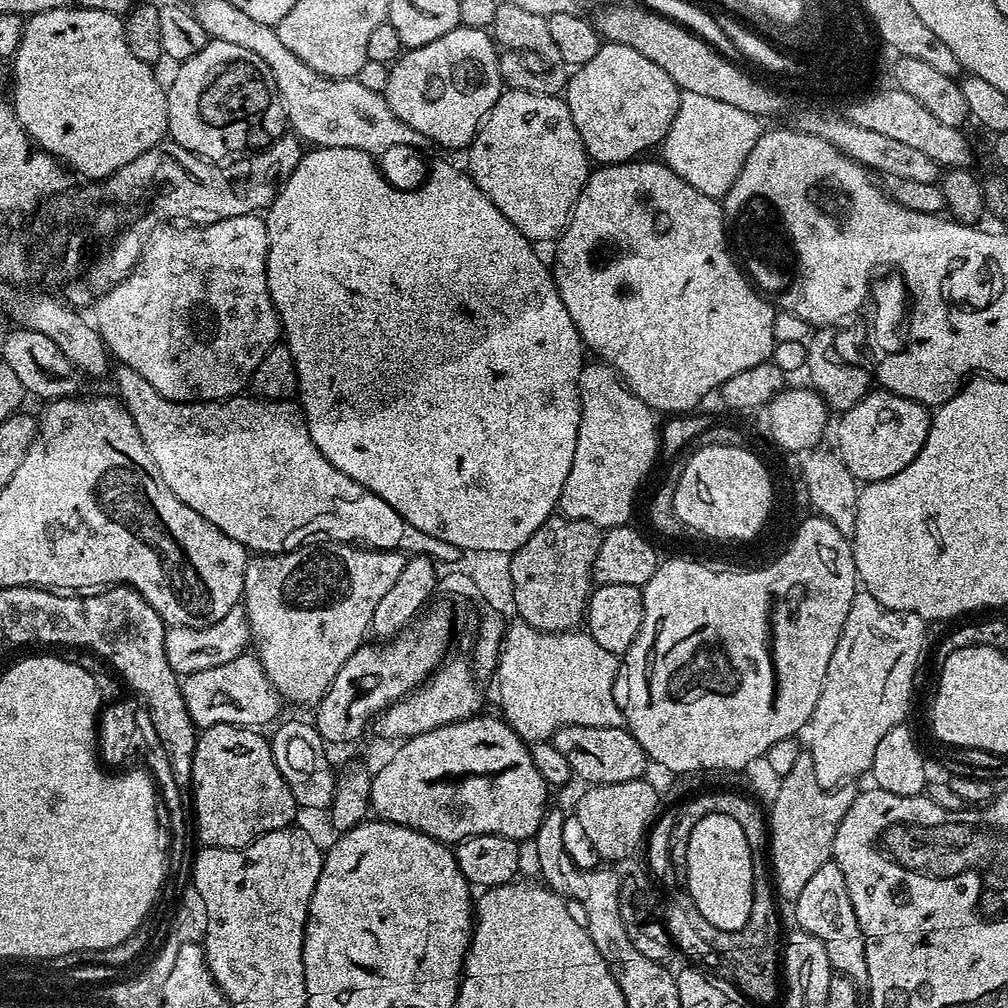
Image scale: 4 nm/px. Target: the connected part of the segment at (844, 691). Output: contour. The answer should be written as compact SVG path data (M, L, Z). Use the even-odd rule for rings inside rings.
M857 591L854 602L850 602L850 614L842 626L842 634L834 646L830 666L826 666L826 678L822 682L822 694L818 694L818 706L810 721L814 774L824 788L839 788L841 784L855 781L869 771L874 762L878 742L894 726L905 723L909 718L908 707L912 704L912 679L924 652L924 628L926 622L913 612L895 612L868 592Z

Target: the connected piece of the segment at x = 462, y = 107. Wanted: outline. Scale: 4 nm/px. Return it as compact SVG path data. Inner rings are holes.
M455 28L450 30L450 34L442 34L442 38L434 38L434 42L426 42L426 46L409 48L401 55L400 59L395 61L390 67L390 82L386 82L384 97L389 103L390 110L396 115L410 130L416 132L417 137L433 140L436 144L441 144L444 148L461 148L467 149L471 145L472 139L475 138L476 132L480 129L484 119L488 117L488 112L500 97L502 83L499 76L499 55L497 45L493 37L482 28Z

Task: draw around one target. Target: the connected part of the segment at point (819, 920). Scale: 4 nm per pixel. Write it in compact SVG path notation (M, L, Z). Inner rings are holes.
M829 858L818 871L807 881L794 902L796 908L795 927L802 932L809 932L822 942L826 950L826 958L830 958L833 973L849 976L857 986L867 985L866 946L862 938L862 930L858 926L858 918L854 914L854 905L850 902L850 894L846 890L846 878L842 870L838 870L835 860Z

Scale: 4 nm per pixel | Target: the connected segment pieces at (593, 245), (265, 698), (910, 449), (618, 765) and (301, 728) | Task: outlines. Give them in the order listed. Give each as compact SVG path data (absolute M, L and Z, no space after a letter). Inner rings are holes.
M637 158L628 160L625 164L606 164L597 167L595 170L589 171L588 180L584 183L584 189L580 191L580 196L576 200L576 205L572 207L572 216L568 219L568 225L564 227L564 231L560 233L558 239L555 241L556 247L556 261L551 261L550 271L552 277L556 279L556 289L562 298L562 302L566 306L566 310L570 310L570 318L575 322L576 329L580 335L581 340L584 341L584 347L589 353L592 352L593 357L599 358L603 363L609 364L623 380L624 385L627 386L635 396L642 398L642 402L646 402L653 410L660 414L688 414L696 408L708 395L715 393L726 383L730 378L734 378L734 374L742 374L742 370L750 370L750 366L758 366L759 364L767 364L772 359L772 351L778 339L776 333L776 312L777 309L767 304L763 300L765 297L754 287L753 281L742 271L741 265L735 264L732 261L732 256L728 253L728 240L724 237L724 219L726 213L722 207L721 201L715 196L707 196L702 194L702 190L694 190L694 186L690 186L690 182L686 182L682 178L678 178L678 174L674 174L674 170L670 170L668 165L661 162L659 159L648 160L649 158Z
M245 654L234 658L234 662L222 662L222 666L210 666L208 670L198 670L198 674L190 674L189 676L183 677L182 687L184 689L184 697L186 698L186 710L190 710L190 718L195 722L197 729L203 730L214 726L215 724L242 724L245 726L264 726L260 724L268 724L276 715L280 712L282 707L282 701L278 693L276 693L276 687L272 685L266 678L264 668L260 665L259 660L256 659L255 655Z
M883 390L869 391L850 410L839 417L836 444L842 463L857 482L885 480L898 470L906 470L922 450L928 437L930 412L923 404Z
M566 726L557 730L550 737L550 742L554 750L566 754L572 764L575 779L585 780L584 784L588 786L639 780L645 775L644 767L650 764L648 755L627 727Z
M288 720L276 733L271 733L270 743L274 762L282 778L286 778L297 805L304 810L310 807L327 809L335 796L337 773L332 770L332 764L328 761L329 749L318 730L311 723Z

